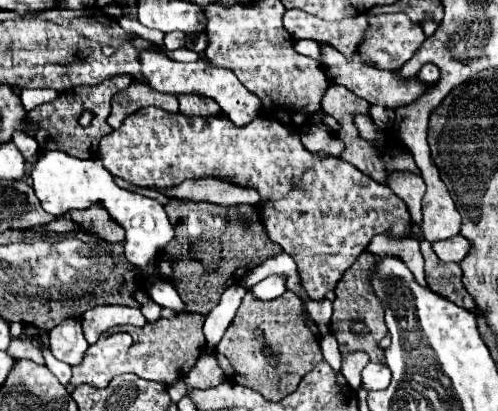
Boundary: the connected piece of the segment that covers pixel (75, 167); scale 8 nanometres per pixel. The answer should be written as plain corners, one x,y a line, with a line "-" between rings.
49,152
41,154
37,164
31,170
33,188
35,194
43,206
43,210
55,218
65,216
69,210
87,210
95,204
101,204
109,216
125,230
125,258
141,270
141,274
147,272
149,264
155,260
157,252
173,240
173,226
167,220
167,214
163,210
163,204
143,196
133,190
119,188
113,180
113,174
103,166
99,158
91,160
79,160
63,152

